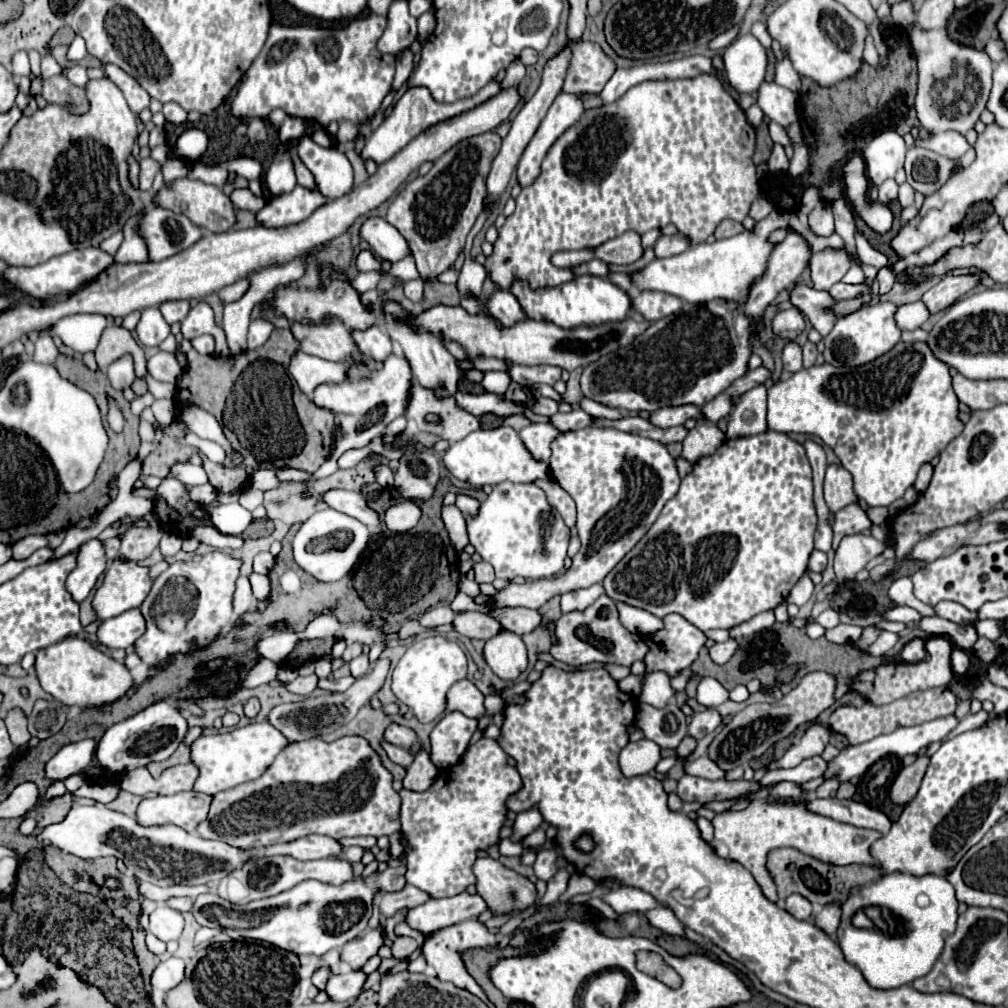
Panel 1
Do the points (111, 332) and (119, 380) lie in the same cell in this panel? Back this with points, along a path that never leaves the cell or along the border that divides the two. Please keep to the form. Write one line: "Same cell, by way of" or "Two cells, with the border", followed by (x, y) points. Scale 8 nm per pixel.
Two cells, with the border (105, 372), (112, 362), (121, 358), (124, 354), (131, 354), (137, 377)

